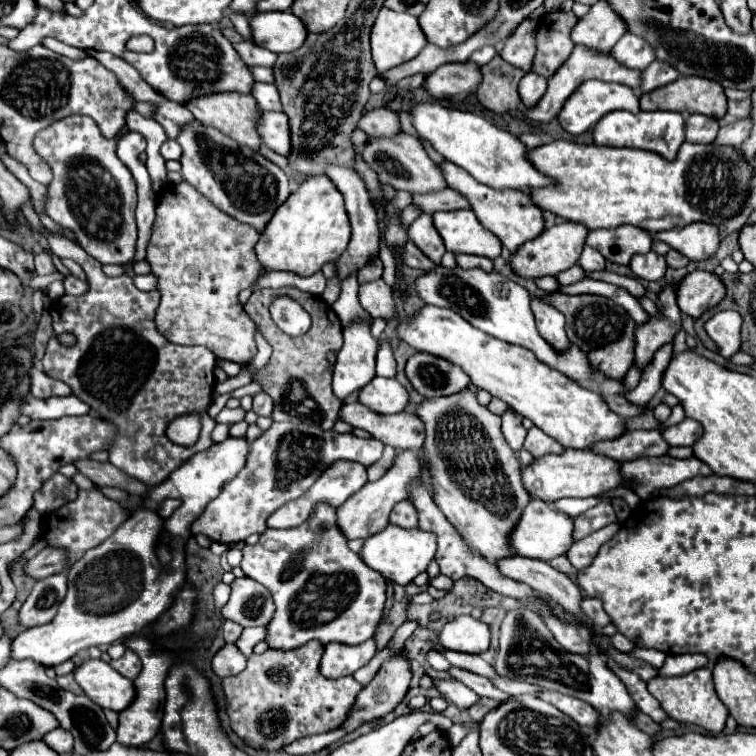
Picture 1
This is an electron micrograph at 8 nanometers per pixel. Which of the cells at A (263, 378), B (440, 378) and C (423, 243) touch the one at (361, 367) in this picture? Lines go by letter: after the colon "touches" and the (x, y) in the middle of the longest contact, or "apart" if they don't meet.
A: touches (332, 386)
B: apart
C: apart

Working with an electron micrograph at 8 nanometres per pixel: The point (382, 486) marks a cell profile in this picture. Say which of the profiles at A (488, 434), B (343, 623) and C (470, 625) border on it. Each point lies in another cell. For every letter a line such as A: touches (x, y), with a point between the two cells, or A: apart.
A: touches (421, 460)
B: touches (337, 527)
C: apart

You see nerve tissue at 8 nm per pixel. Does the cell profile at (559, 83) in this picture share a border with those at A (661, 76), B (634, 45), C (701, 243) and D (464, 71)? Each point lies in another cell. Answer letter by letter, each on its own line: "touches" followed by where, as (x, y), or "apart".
A: touches (639, 81)
B: touches (623, 65)
C: apart
D: apart

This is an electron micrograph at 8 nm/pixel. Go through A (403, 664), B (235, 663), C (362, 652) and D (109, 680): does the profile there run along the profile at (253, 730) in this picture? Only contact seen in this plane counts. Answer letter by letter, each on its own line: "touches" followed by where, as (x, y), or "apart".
A: touches (352, 708)
B: touches (239, 673)
C: touches (326, 676)
D: apart

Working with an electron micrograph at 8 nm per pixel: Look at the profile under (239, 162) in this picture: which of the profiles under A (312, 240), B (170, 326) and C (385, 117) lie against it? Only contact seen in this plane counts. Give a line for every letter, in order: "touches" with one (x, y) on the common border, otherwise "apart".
A: touches (276, 210)
B: touches (220, 208)
C: apart

